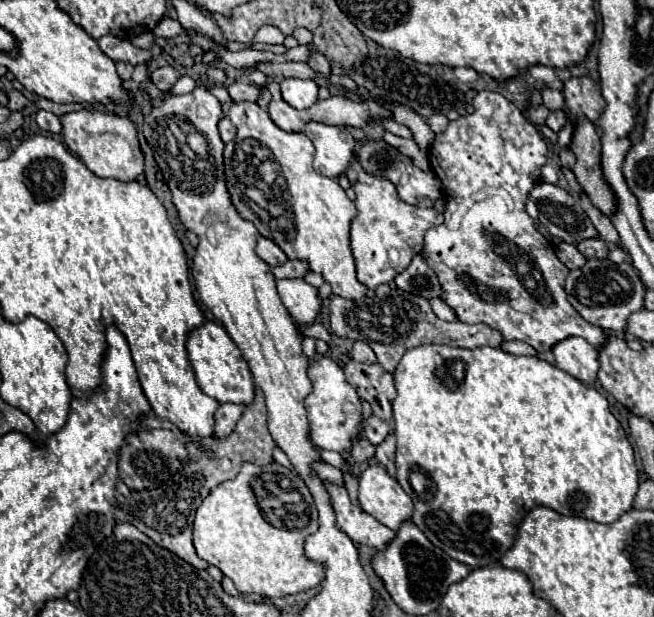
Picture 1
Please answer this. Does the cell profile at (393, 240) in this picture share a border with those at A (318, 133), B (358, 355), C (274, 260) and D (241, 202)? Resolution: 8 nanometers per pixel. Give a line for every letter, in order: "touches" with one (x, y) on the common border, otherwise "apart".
A: touches (349, 165)
B: apart
C: apart
D: touches (351, 249)

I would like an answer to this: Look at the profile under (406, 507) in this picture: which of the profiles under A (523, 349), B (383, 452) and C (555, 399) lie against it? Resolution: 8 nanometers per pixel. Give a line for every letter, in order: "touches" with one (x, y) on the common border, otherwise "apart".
A: apart
B: touches (386, 470)
C: touches (413, 509)

